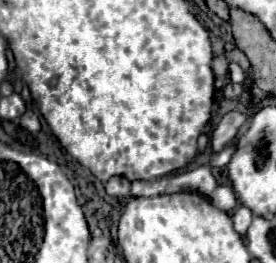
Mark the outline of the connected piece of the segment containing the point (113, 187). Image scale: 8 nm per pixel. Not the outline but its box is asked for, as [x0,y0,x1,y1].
[106,176,130,198]

